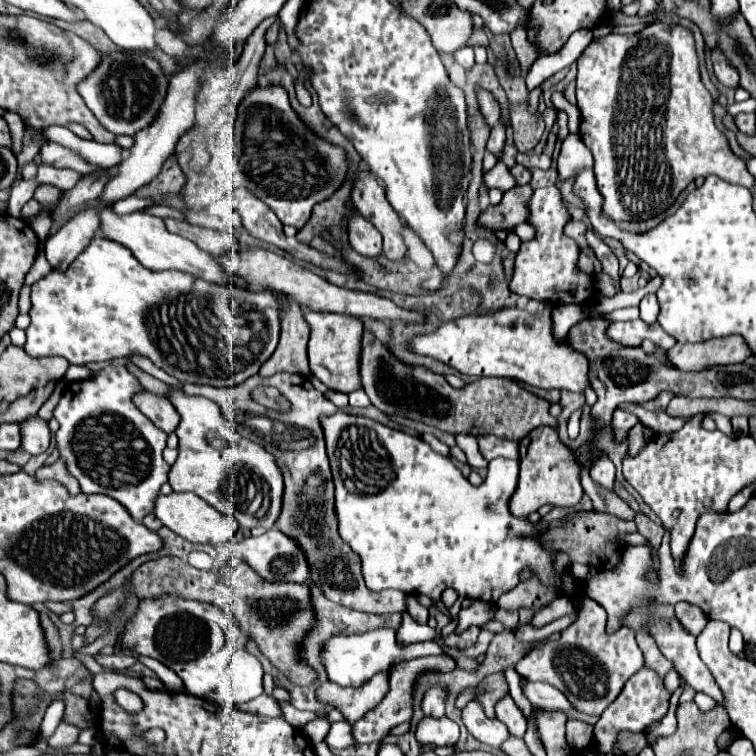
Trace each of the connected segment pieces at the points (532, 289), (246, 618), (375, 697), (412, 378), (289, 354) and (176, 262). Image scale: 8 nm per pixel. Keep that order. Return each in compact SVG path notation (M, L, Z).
M558 186L534 190L532 198L528 200L528 212L530 214L526 222L534 226L536 236L528 242L522 242L516 254L510 290L518 296L526 296L530 300L540 300L540 302L544 302L544 298L560 298L562 302L568 304L590 302L596 294L594 276L578 268L580 248L572 238L564 234L564 226L572 220L572 216L562 202Z
M158 558L140 566L128 586L140 600L160 598L162 594L174 594L180 598L200 600L214 604L226 612L232 612L240 624L240 630L248 630L248 638L256 640L260 652L272 660L272 664L284 672L294 684L306 686L316 680L316 674L298 658L298 642L314 626L314 614L310 604L310 592L304 584L272 584L262 580L248 564L232 560L226 568L196 570L180 558Z
M388 670L378 672L362 684L360 688L340 688L334 682L324 682L316 690L316 700L324 706L332 706L342 712L348 722L356 722L356 718L366 716L374 706L378 706L388 694Z
M364 330L362 334L360 358L364 392L368 394L370 402L386 414L406 416L454 436L494 434L506 440L522 440L538 426L548 424L558 428L558 420L550 416L550 402L524 390L512 378L480 378L472 384L466 384L462 390L456 390L446 382L444 376L398 362L370 330Z
M276 294L284 302L284 314L282 314L282 332L280 332L280 344L272 358L264 362L260 368L260 376L274 376L278 372L288 374L300 374L310 376L308 368L308 356L306 356L306 344L308 344L308 324L298 308L296 302Z
M104 206L104 208L100 208L100 234L108 240L114 240L114 242L126 246L134 254L134 258L140 264L144 264L146 268L152 268L152 270L172 270L172 268L176 268L180 272L194 274L196 278L204 278L206 282L216 282L216 284L234 282L240 288L248 288L244 280L240 280L240 278L234 280L228 274L224 274L224 270L220 270L220 264L216 262L214 256L200 250L194 242L190 242L190 240L186 240L178 234L168 232L162 218L150 216L146 212L132 212L132 214L120 216L112 210L112 206Z

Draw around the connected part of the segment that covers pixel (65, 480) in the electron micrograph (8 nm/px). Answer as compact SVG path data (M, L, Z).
M58 458L54 464L48 464L48 466L42 466L38 472L36 472L36 478L38 480L58 480L62 482L70 494L80 494L80 484L76 482L76 478L70 476L70 472L66 470L66 464L62 458Z

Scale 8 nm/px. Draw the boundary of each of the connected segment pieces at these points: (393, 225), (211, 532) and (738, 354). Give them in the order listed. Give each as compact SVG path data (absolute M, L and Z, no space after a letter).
M356 170L352 186L352 202L382 234L382 250L390 260L400 260L406 254L402 240L402 220L386 200L382 182L370 170Z
M172 492L168 496L160 494L154 502L154 516L158 520L162 520L162 524L168 526L170 530L174 530L178 536L182 536L190 542L196 542L196 544L206 544L208 542L212 546L222 546L238 530L238 524L236 524L234 518L220 516L218 510L204 504L204 500L196 498L196 494L192 494L192 492L186 492L186 494Z
M740 336L712 338L702 344L676 344L666 352L668 364L680 372L702 372L720 364L738 364L750 356L752 354L748 354L746 342Z

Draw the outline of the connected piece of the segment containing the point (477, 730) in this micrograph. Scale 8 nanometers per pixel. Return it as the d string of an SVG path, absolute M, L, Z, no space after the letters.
M472 700L462 710L462 722L476 740L480 740L490 748L500 748L500 742L504 742L510 736L506 726L498 718L492 720L484 714L484 708L478 700Z

